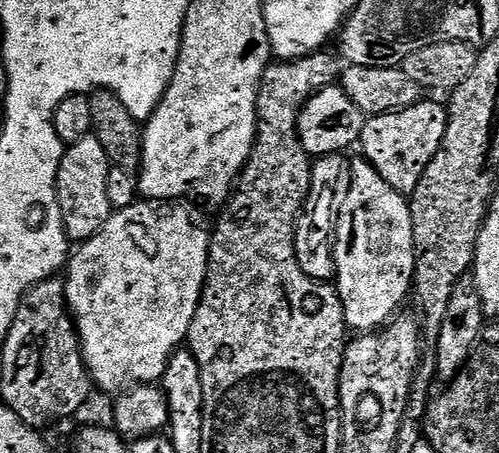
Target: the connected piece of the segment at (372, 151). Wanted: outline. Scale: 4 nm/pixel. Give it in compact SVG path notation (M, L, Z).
M420 100L403 110L368 117L359 132L357 142L360 147L363 145L362 157L392 188L400 192L406 191L416 181L421 163L434 154L443 141L443 127L447 125L444 107L427 101Z

